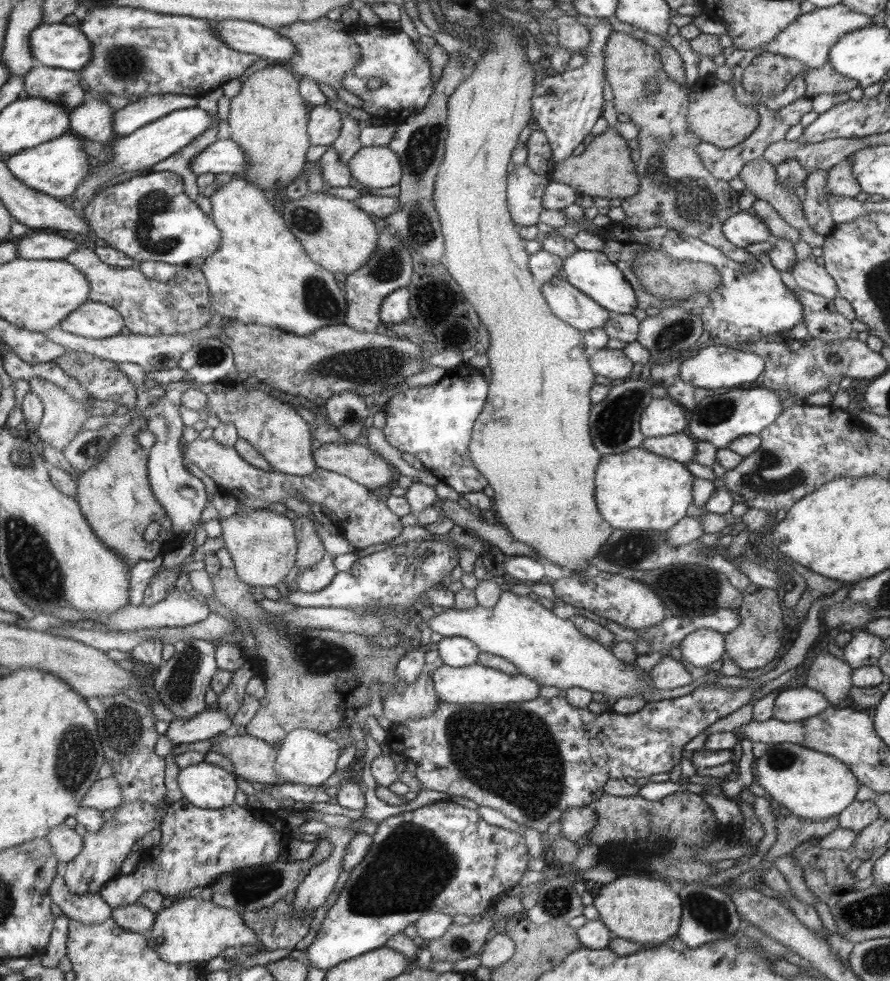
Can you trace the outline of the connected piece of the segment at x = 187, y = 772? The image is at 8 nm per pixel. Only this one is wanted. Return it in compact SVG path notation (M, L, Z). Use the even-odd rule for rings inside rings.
M203 761L180 769L177 780L188 802L208 810L224 809L234 804L234 794L238 792L232 773Z

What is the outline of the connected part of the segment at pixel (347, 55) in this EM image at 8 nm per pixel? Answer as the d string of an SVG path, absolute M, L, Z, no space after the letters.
M323 17L315 22L298 22L279 27L277 30L286 38L292 39L293 45L297 47L296 56L281 64L290 68L300 79L305 77L336 88L338 85L341 86L344 73L348 73L358 61L361 61L361 47L356 37L348 34L342 21L332 21Z

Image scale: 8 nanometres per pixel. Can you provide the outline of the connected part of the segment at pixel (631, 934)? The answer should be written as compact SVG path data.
M622 875L610 884L604 885L599 892L594 895L592 904L597 908L599 919L618 938L630 940L630 942L640 942L646 946L658 945L674 937L679 929L683 904L677 888L664 881L657 881L653 878L640 877L639 875Z

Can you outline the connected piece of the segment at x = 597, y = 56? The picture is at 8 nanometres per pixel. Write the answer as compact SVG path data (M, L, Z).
M594 20L591 41L584 56L586 63L579 68L566 70L562 74L541 75L535 83L532 97L532 123L546 133L553 161L562 162L572 156L574 149L584 142L584 138L592 132L594 124L602 116L604 98L602 91L605 74L603 71L603 46L613 31L610 22Z

